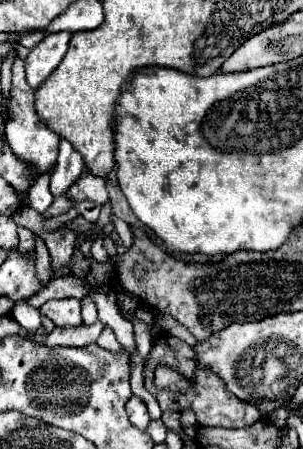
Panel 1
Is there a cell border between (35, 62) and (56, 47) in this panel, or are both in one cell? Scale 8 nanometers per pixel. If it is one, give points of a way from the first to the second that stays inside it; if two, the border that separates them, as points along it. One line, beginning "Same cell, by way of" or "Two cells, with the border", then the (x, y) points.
Same cell, by way of (50, 63)

